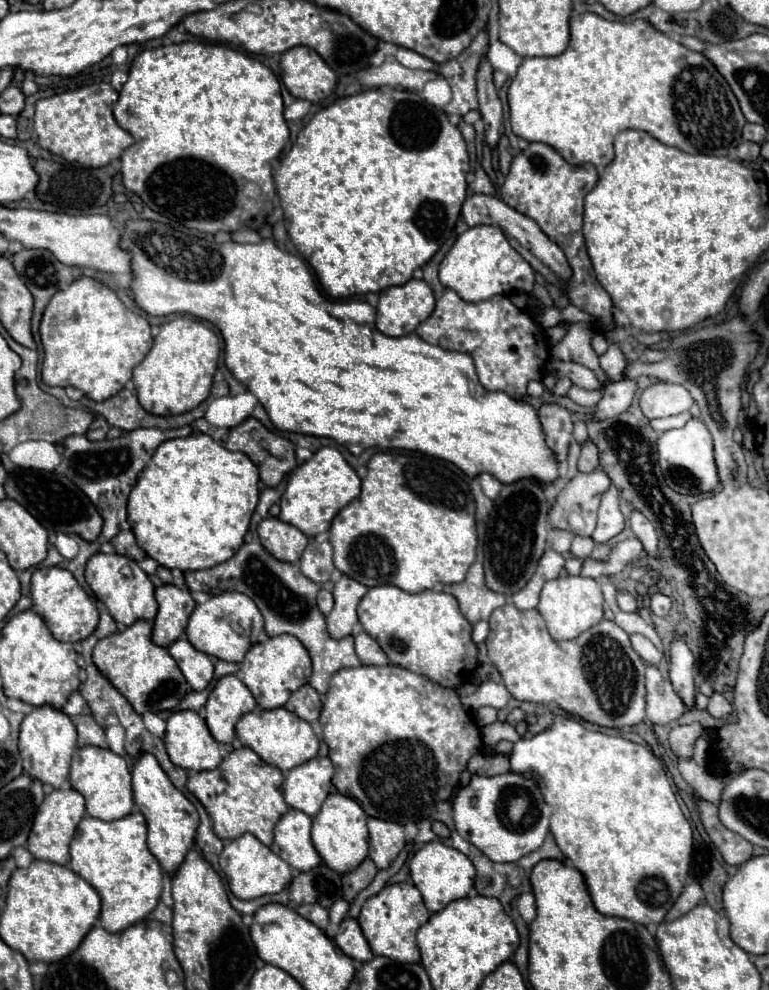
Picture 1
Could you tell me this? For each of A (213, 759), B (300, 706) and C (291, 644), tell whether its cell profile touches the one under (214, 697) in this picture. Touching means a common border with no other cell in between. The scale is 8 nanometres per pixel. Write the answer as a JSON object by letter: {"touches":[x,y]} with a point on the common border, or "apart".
{"A":{"touches":[210,731]},"B":"apart","C":{"touches":[249,690]}}

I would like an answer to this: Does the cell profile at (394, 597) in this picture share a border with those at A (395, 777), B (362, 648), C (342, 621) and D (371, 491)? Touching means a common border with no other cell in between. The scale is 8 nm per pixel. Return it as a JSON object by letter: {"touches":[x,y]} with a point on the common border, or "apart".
{"A":{"touches":[422,676]},"B":{"touches":[377,643]},"C":{"touches":[357,606]},"D":{"touches":[401,588]}}

